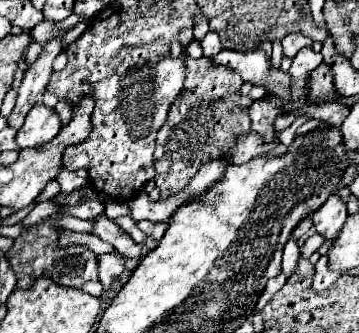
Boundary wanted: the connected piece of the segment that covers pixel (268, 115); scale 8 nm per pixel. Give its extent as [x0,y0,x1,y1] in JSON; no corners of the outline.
[249,100,281,142]

